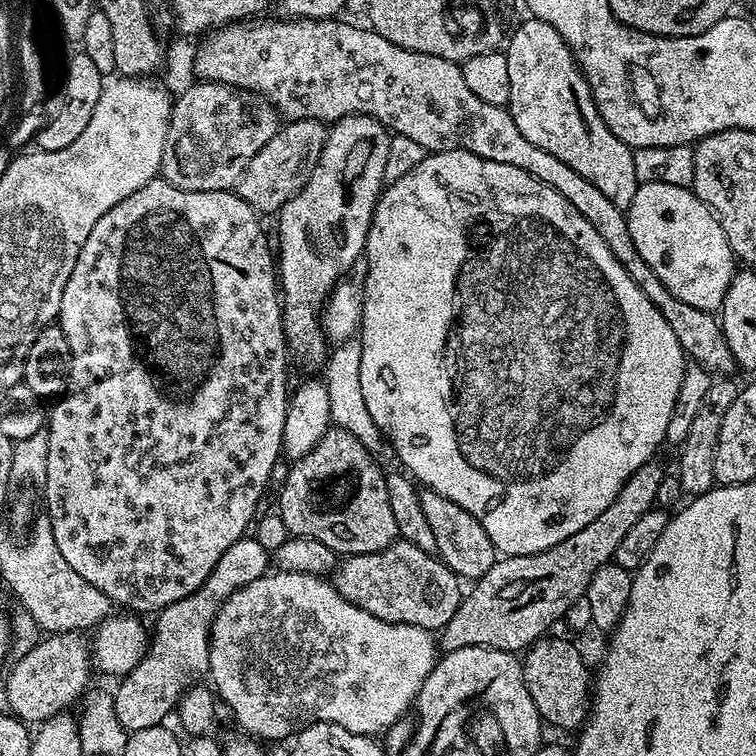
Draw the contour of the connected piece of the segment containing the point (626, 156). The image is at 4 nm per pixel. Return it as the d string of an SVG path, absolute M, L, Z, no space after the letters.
M535 18L527 19L517 26L513 36L511 33L507 37L504 52L506 74L510 74L510 94L506 107L514 118L514 126L518 126L522 138L534 142L538 150L546 150L549 154L555 154L560 161L566 162L566 166L578 170L582 178L594 182L594 186L598 186L598 190L602 190L602 194L606 194L606 198L610 198L614 206L627 210L630 202L634 202L634 194L638 187L634 174L633 149L623 144L598 114L590 86L584 75L580 73L576 59L566 46L562 34L558 34L558 30L554 30L554 26L546 22Z

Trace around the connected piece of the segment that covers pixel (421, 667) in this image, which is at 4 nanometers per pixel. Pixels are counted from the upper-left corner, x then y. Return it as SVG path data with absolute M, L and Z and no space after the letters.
M279 570L269 571L262 578L250 582L250 586L242 586L218 610L218 614L212 623L212 633L208 639L208 671L207 675L212 676L211 687L215 695L236 715L236 720L240 723L239 730L257 741L264 740L284 740L295 737L301 729L310 727L314 723L337 723L338 726L345 727L346 730L353 731L354 734L366 735L373 738L387 733L393 724L400 721L400 717L405 715L416 703L416 695L426 682L430 670L438 659L438 640L429 629L410 626L409 624L391 624L382 618L374 618L374 614L366 614L354 602L346 602L342 594L331 582L323 576L311 576L301 572L282 572Z

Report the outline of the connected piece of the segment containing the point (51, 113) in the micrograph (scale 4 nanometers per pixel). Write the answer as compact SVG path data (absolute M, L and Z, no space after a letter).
M76 50L64 68L64 81L61 82L60 89L47 97L49 100L45 102L44 108L42 104L42 123L34 137L35 147L41 152L66 150L70 142L77 140L94 115L94 106L98 106L98 98L105 83L105 73L94 66L93 60L83 50Z

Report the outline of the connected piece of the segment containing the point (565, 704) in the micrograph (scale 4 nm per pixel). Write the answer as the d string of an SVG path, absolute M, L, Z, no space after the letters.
M548 639L537 640L523 653L526 690L530 690L530 698L534 698L534 706L545 725L576 730L589 715L590 689L594 684L594 676L590 668L588 672L583 654L570 641Z

